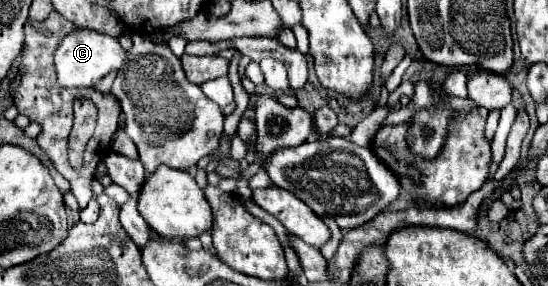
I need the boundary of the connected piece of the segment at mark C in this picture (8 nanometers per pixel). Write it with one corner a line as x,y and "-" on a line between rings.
76,30
60,42
54,54
56,78
58,84
66,88
94,88
96,82
100,82
112,70
120,70
124,60
126,60
126,50
120,46
116,38
94,30

